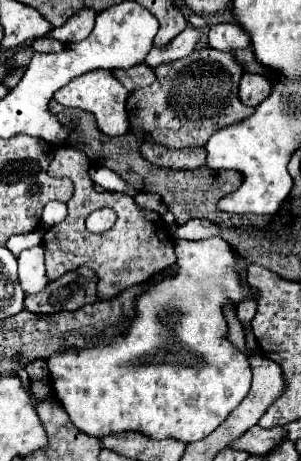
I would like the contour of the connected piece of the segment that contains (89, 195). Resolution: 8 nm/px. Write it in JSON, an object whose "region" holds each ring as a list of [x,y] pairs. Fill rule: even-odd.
{"region":[[[56,148],[53,160],[47,170],[53,178],[69,178],[75,184],[75,192],[71,200],[67,202],[69,214],[65,222],[49,228],[43,236],[45,246],[45,264],[47,264],[47,280],[53,282],[61,278],[63,274],[77,270],[81,266],[91,268],[97,274],[97,302],[109,302],[117,298],[123,290],[127,290],[133,284],[149,280],[153,274],[167,270],[175,266],[175,244],[167,230],[167,224],[157,214],[151,214],[151,222],[147,220],[137,206],[133,206],[133,198],[117,192],[109,192],[109,196],[103,196],[95,192],[93,182],[89,178],[89,160],[81,150],[75,148]],[[99,208],[111,208],[117,214],[117,222],[111,230],[103,234],[91,234],[85,230],[85,218],[99,210]]]}

